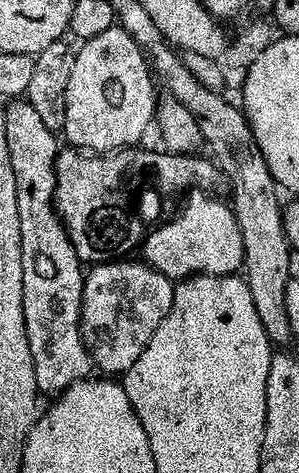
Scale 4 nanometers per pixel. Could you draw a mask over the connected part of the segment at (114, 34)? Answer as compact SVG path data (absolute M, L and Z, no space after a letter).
M107 26L104 34L85 41L77 49L72 66L72 82L68 82L66 95L66 127L64 136L71 140L73 147L90 154L109 154L124 148L141 145L146 131L152 128L160 100L154 97L156 80L141 46L120 26Z

